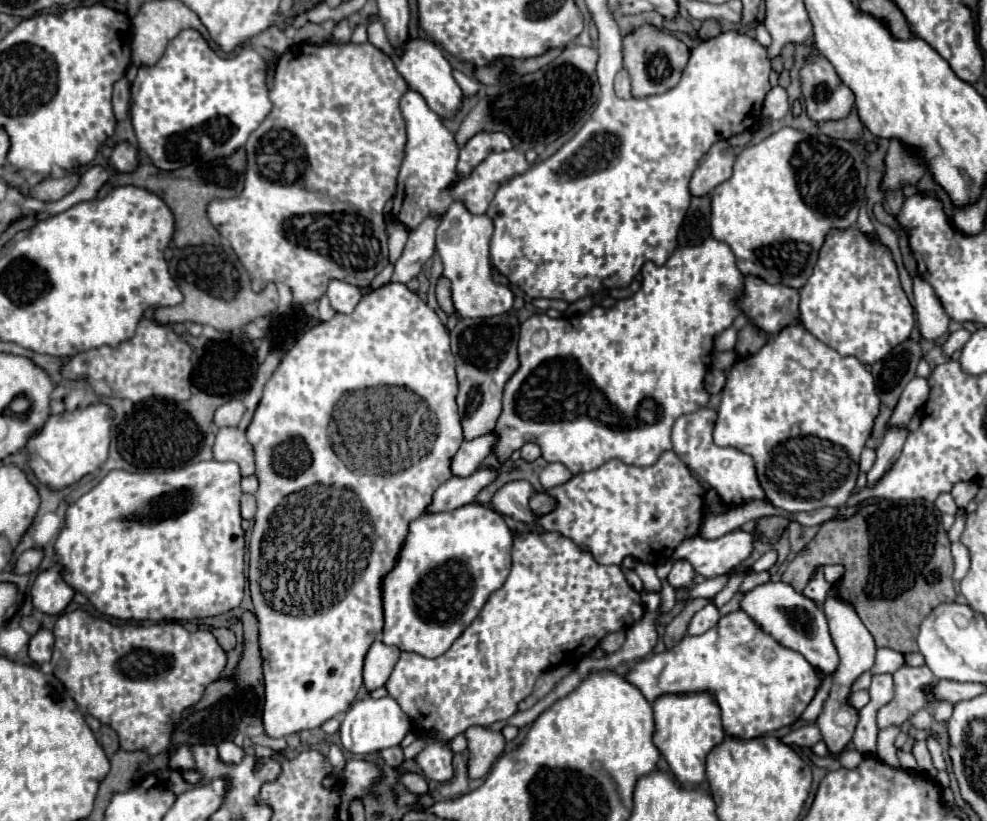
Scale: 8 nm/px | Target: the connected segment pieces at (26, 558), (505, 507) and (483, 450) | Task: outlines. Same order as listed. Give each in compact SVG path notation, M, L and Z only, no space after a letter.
M28 549L28 551L24 551L24 553L16 559L12 571L18 573L18 575L22 575L22 573L32 573L32 571L38 569L40 561L42 561L42 549Z
M674 451L662 453L650 467L626 465L614 459L594 471L572 477L572 481L554 487L548 493L558 497L558 509L540 519L528 509L528 499L534 495L528 481L512 481L500 487L494 493L490 507L514 521L540 523L546 531L562 533L582 549L588 549L602 565L620 565L626 555L632 555L642 563L666 563L684 539L698 535L704 519L704 487L692 477L690 469Z
M494 431L474 437L474 441L464 441L452 461L452 473L458 477L468 477L482 465L482 461L488 457L488 453L498 443L498 435Z

